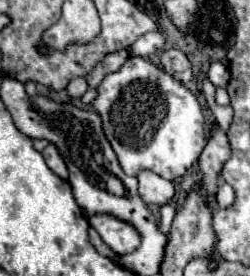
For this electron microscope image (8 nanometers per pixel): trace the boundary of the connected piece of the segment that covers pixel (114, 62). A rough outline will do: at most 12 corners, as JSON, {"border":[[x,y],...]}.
{"border":[[127,50],[107,56],[87,74],[97,88],[107,74],[117,72],[129,58]]}

